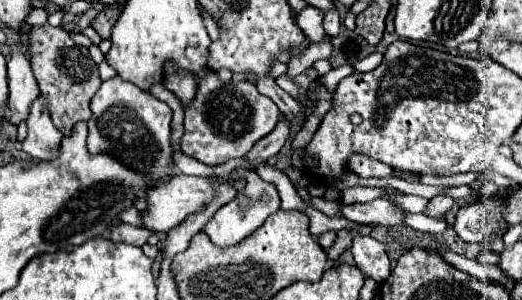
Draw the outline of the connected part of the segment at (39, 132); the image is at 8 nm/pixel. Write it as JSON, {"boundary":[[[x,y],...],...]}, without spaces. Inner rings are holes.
{"boundary":[[[35,98],[27,126],[29,134],[23,140],[23,152],[27,152],[33,160],[55,160],[63,134],[53,126],[49,110],[41,98]]]}

